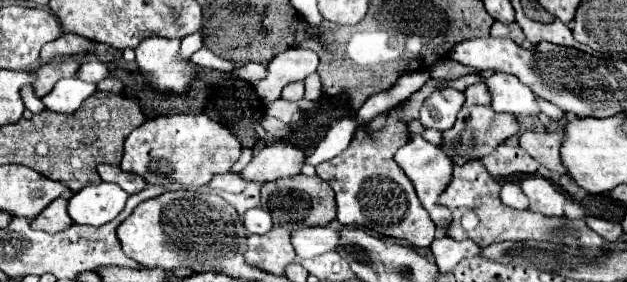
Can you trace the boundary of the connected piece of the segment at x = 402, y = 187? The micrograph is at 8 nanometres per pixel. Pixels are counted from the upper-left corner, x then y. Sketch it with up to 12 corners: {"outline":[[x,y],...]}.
{"outline":[[444,81],[358,127],[316,167],[342,225],[430,247],[436,237],[394,163],[408,121]]}

